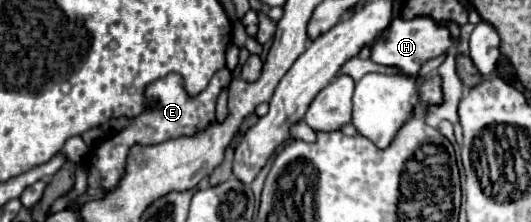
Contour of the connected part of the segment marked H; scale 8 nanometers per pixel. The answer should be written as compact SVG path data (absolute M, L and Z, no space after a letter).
M396 16L390 24L390 32L386 34L386 38L378 38L378 42L370 46L370 60L382 66L398 68L402 76L416 76L416 72L424 62L428 62L430 58L442 56L450 46L452 46L450 32L446 28L440 28L432 18L404 20Z

